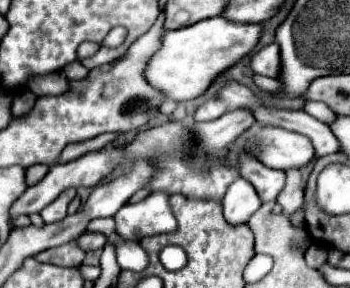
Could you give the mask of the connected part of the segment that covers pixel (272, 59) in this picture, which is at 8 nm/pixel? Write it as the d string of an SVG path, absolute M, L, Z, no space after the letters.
M274 42L266 48L262 48L254 58L252 58L252 70L262 76L278 78L280 76L280 46Z

